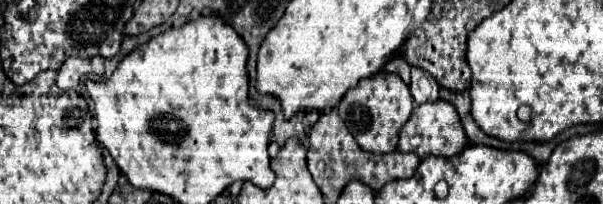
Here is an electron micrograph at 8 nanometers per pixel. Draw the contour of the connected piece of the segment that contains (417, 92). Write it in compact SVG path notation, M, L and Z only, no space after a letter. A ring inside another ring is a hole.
M411 68L411 96L417 104L435 102L439 100L439 84L429 72L421 68Z

